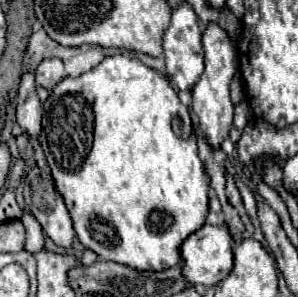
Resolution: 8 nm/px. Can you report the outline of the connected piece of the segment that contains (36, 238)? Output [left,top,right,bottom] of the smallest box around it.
[22,213,46,253]

